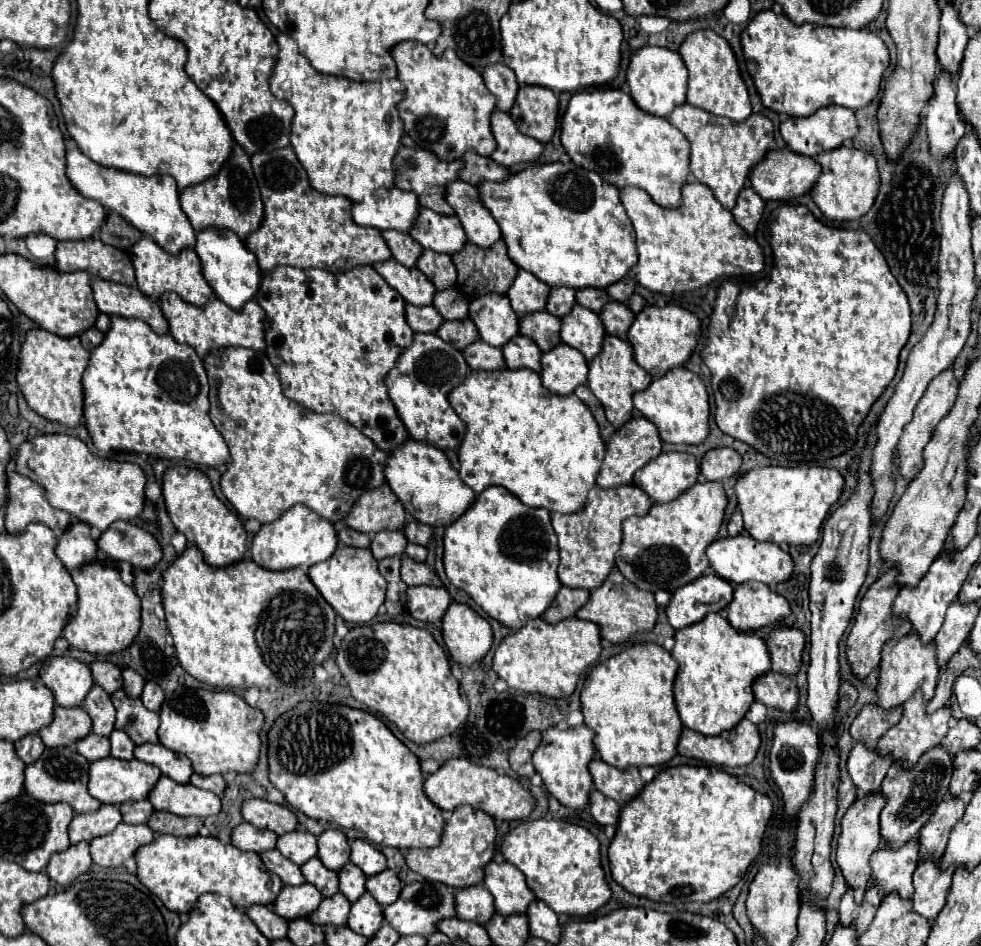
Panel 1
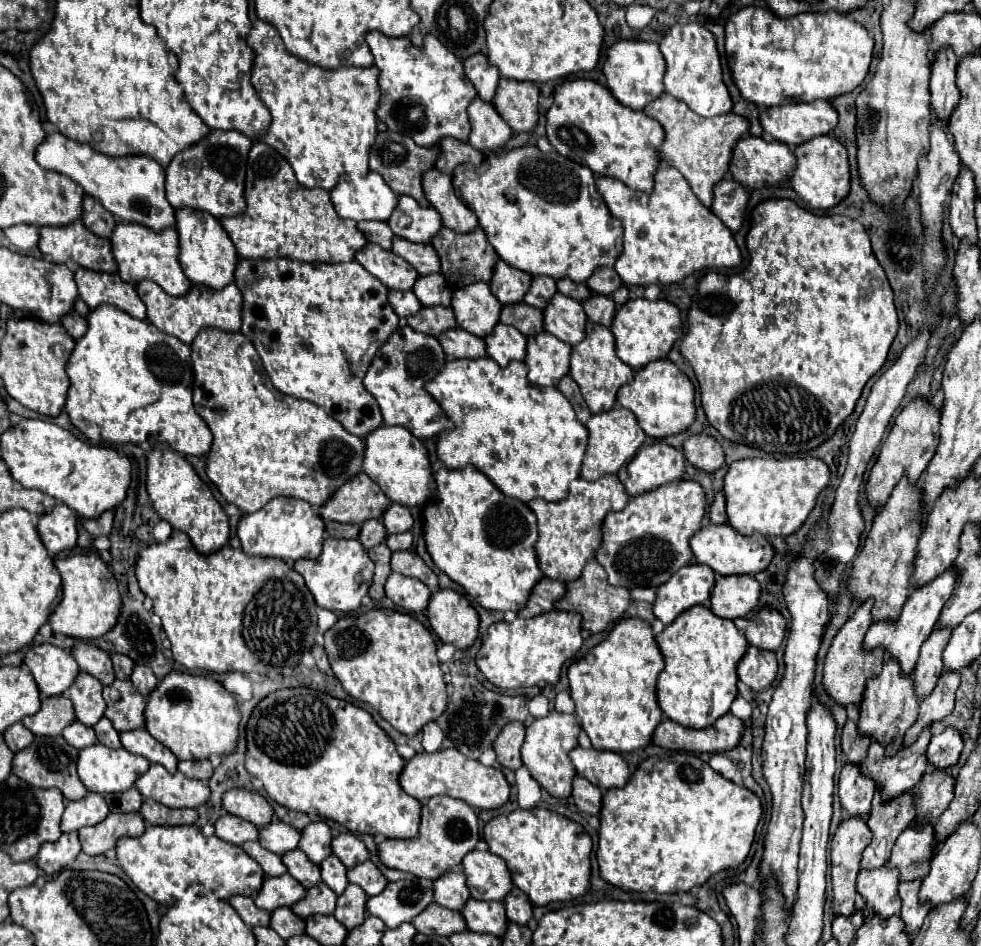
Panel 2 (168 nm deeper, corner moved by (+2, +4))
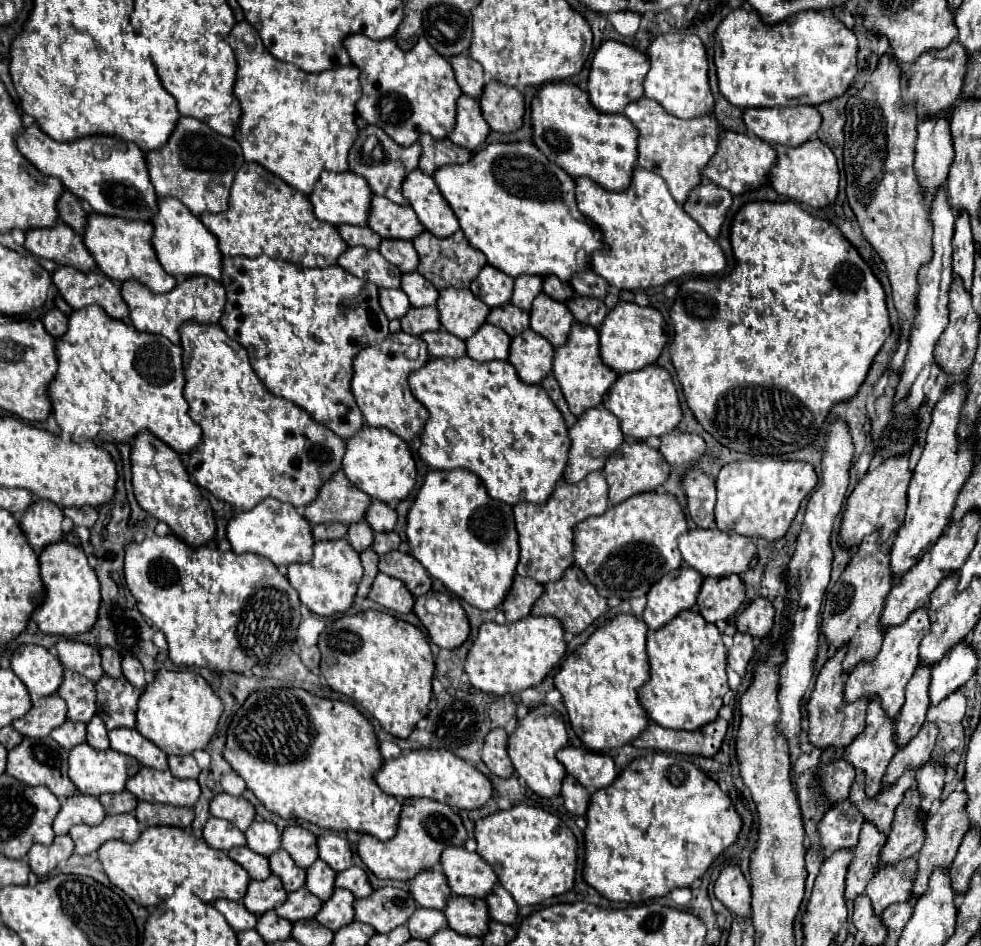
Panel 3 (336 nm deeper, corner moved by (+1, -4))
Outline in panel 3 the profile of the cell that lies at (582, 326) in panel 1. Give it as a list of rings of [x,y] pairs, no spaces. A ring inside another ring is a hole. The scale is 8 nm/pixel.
[[[540,294],[530,312],[530,328],[544,336],[554,348],[566,342],[566,334],[570,334],[570,326],[574,322],[574,314],[568,310],[564,302],[550,298],[548,294]]]

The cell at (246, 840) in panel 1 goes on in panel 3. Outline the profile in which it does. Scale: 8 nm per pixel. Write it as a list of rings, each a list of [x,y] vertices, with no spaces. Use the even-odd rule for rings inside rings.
[[[210,818],[202,830],[204,834],[204,840],[216,848],[216,850],[222,850],[222,852],[228,852],[232,848],[238,848],[238,846],[246,846],[246,838],[244,838],[244,832],[238,830],[232,822],[226,822],[226,820],[218,820],[218,818]]]

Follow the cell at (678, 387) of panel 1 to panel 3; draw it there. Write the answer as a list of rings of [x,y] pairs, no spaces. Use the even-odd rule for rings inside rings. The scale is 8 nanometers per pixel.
[[[654,364],[636,372],[620,374],[616,384],[608,390],[604,406],[620,420],[622,432],[636,440],[646,440],[648,436],[660,438],[668,432],[674,432],[684,418],[672,376],[662,366]]]

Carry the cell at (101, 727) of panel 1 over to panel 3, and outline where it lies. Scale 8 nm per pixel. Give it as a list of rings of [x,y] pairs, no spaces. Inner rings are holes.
[[[66,670],[64,682],[58,688],[58,696],[68,704],[68,720],[72,722],[90,722],[96,714],[96,690],[88,678]]]

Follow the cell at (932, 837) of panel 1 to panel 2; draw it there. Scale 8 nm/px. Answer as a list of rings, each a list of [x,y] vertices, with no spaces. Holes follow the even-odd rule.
[[[925,826],[925,830],[905,830],[893,850],[887,866],[899,870],[901,882],[923,880],[929,874],[929,860],[933,856],[933,826]]]

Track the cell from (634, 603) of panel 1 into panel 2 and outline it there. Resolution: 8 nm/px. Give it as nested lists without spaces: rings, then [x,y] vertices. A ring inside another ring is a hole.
[[[589,560],[581,572],[581,576],[573,582],[567,582],[567,592],[563,598],[559,598],[555,602],[555,608],[557,610],[573,610],[577,614],[581,614],[581,628],[583,630],[589,630],[593,634],[605,630],[609,624],[617,622],[623,612],[629,608],[629,602],[631,602],[631,596],[629,596],[629,590],[627,588],[615,588],[615,586],[609,586],[605,582],[605,570],[601,570],[601,566],[595,562],[595,560]]]

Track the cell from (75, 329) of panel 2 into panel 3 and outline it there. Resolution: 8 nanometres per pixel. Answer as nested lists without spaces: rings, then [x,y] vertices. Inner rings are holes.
[[[50,310],[44,318],[42,318],[46,330],[54,336],[54,338],[62,338],[62,334],[66,334],[68,330],[68,316],[62,314],[60,310]]]

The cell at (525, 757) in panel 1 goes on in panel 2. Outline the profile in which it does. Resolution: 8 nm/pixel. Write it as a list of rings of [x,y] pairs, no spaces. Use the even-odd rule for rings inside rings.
[[[509,722],[503,726],[503,730],[493,742],[493,750],[501,766],[517,770],[523,764],[521,754],[519,754],[523,738],[525,738],[525,726],[521,722]]]

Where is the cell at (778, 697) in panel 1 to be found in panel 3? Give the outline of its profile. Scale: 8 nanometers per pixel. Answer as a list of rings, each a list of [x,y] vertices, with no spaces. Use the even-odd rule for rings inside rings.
[[[736,634],[734,636],[734,646],[728,650],[728,666],[738,674],[738,676],[746,676],[748,672],[748,664],[752,662],[756,654],[756,646],[750,634]]]

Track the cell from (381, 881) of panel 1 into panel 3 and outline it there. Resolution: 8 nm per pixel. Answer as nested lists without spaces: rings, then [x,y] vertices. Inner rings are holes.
[[[352,866],[344,872],[338,872],[336,888],[348,888],[356,898],[368,898],[374,892],[374,888],[368,880],[368,874],[358,866]]]

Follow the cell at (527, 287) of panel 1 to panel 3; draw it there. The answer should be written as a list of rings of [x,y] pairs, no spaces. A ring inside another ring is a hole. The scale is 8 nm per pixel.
[[[486,264],[478,278],[472,282],[470,290],[482,298],[484,304],[490,308],[498,308],[510,302],[510,294],[514,292],[514,278],[502,274],[500,270],[494,270],[494,266]]]

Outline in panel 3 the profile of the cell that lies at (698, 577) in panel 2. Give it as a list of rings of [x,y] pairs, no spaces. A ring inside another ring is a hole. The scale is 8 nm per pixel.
[[[686,564],[662,576],[646,594],[648,606],[644,610],[644,622],[648,628],[660,630],[660,626],[666,626],[678,612],[692,608],[698,590],[702,588],[702,580],[702,574]]]

